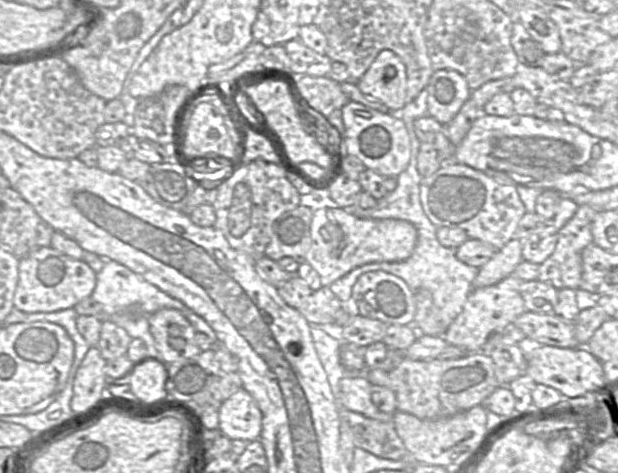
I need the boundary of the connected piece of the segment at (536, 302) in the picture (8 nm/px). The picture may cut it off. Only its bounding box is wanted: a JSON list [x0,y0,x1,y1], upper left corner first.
[519,280,558,313]

